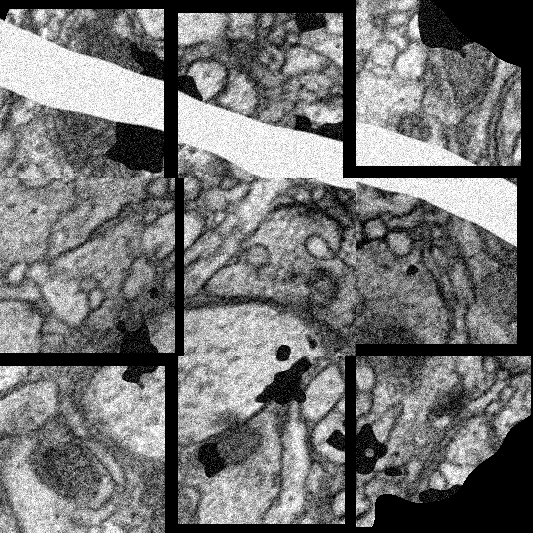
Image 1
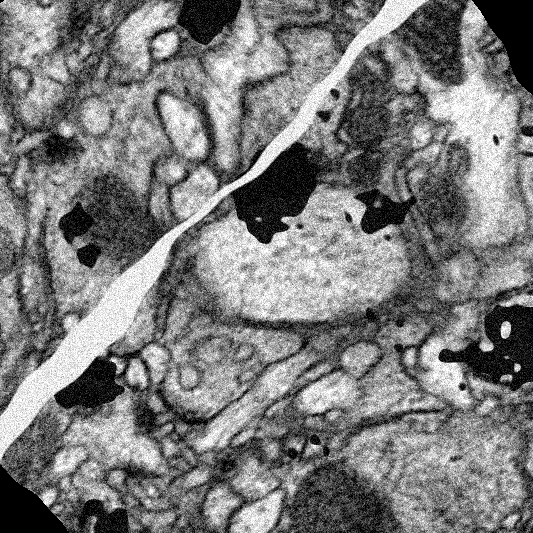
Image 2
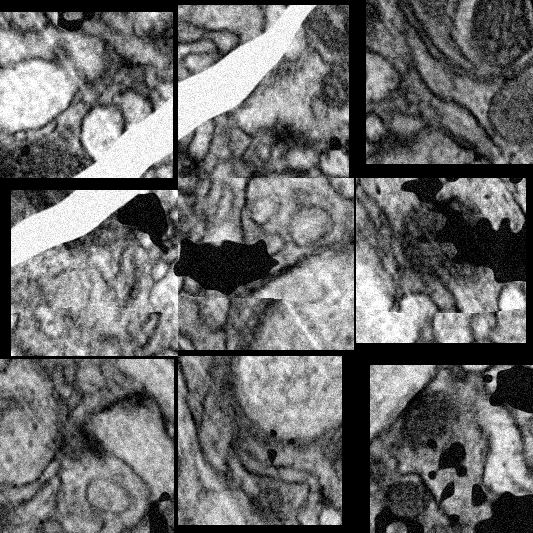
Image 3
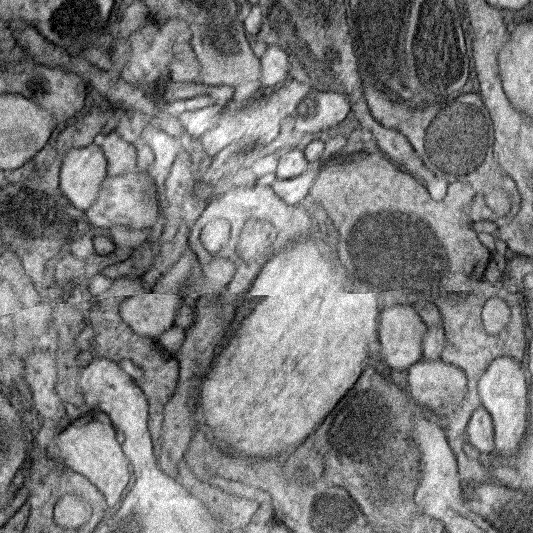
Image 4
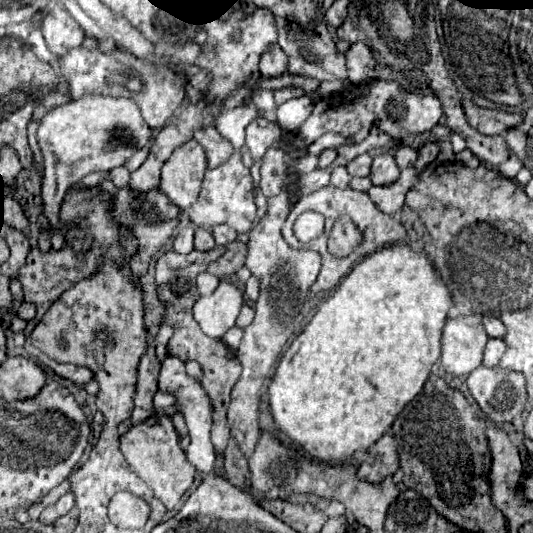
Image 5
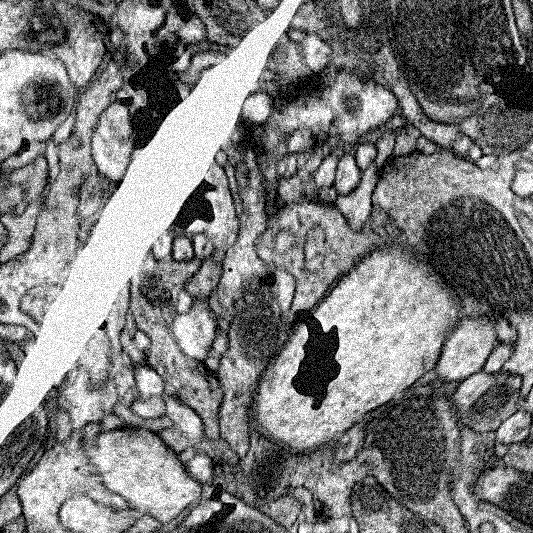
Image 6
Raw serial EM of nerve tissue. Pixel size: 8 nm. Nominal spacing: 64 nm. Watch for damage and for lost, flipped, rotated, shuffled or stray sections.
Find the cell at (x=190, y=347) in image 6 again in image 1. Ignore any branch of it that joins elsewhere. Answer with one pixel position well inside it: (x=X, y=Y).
(x=162, y=237)

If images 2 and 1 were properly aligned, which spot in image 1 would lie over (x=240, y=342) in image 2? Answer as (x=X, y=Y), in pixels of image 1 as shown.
(x=274, y=281)

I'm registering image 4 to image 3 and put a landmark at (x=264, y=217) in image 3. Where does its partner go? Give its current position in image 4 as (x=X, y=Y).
(x=217, y=245)

